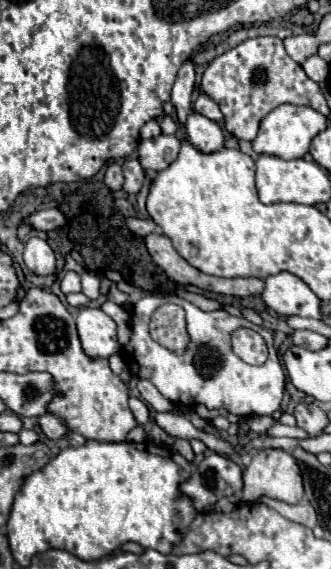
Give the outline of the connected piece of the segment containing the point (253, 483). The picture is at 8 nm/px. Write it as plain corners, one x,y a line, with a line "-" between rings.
264,449
264,451
254,453
250,465
244,469
242,501
256,503
260,497
280,499
280,501
290,503
290,505
296,505
304,497
302,475
300,475
300,469
298,469
298,465
290,453
278,451
278,449

